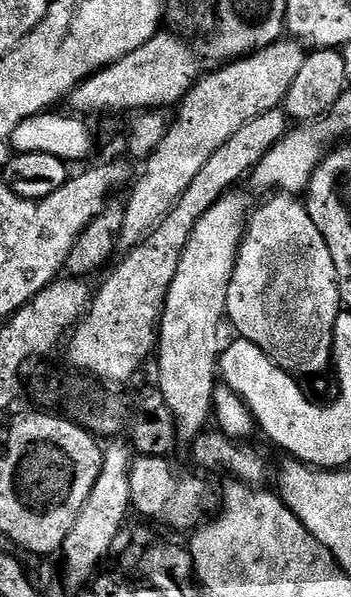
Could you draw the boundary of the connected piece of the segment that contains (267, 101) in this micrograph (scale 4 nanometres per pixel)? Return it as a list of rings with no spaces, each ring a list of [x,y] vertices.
[[[281,40],[248,55],[247,58],[238,58],[235,62],[221,65],[213,69],[216,70],[213,74],[208,72],[201,77],[186,97],[178,103],[178,109],[175,111],[176,119],[173,122],[171,119],[170,125],[165,129],[162,144],[158,144],[158,148],[143,163],[144,171],[140,174],[140,180],[131,185],[132,195],[129,196],[128,202],[123,203],[121,247],[131,248],[138,245],[170,213],[174,204],[182,196],[182,192],[190,188],[194,176],[198,176],[198,171],[205,166],[206,160],[210,160],[210,156],[214,156],[214,152],[218,152],[218,148],[222,148],[222,144],[226,144],[226,140],[230,140],[234,132],[250,124],[250,120],[262,116],[262,112],[283,107],[284,98],[290,92],[290,84],[294,84],[305,57],[305,47],[299,41]]]

